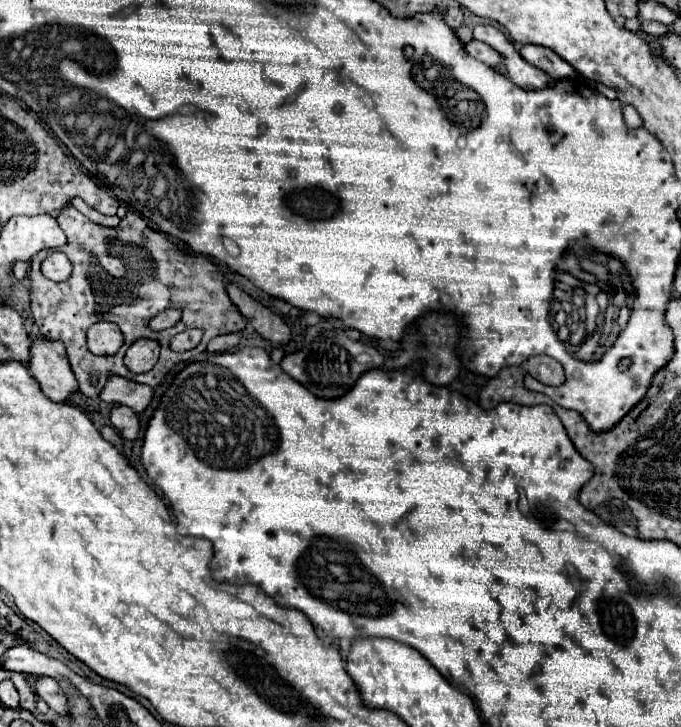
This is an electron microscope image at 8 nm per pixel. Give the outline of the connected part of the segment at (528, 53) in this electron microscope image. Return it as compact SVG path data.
M527 44L519 50L519 54L533 66L541 68L543 72L547 72L549 76L553 76L553 80L561 80L561 78L569 78L575 76L575 70L571 68L571 64L565 64L565 60L561 60L561 56L557 56L553 50L543 48L543 46L535 46L535 44Z

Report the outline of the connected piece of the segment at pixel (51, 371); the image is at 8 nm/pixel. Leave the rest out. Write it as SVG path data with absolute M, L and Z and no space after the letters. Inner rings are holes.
M37 338L31 342L29 352L31 358L27 368L41 384L45 396L53 402L65 402L67 396L77 390L77 380L65 356L65 344L61 344L61 340Z

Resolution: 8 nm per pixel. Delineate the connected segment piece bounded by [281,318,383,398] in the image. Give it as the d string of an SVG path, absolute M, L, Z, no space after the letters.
M321 318L317 324L309 326L305 332L303 348L287 354L281 362L281 368L301 382L305 388L309 388L319 398L339 398L345 392L351 390L351 386L357 382L357 378L371 368L383 366L381 352L371 346L369 342L353 340L347 336L345 328L337 328L331 318Z

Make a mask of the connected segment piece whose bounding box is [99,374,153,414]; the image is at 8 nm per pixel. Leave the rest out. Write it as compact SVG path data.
M109 374L105 390L101 392L99 398L103 402L111 402L111 404L125 404L133 412L141 414L147 408L151 396L153 396L151 386L137 384L133 380L125 380L123 376L117 376L117 374Z

